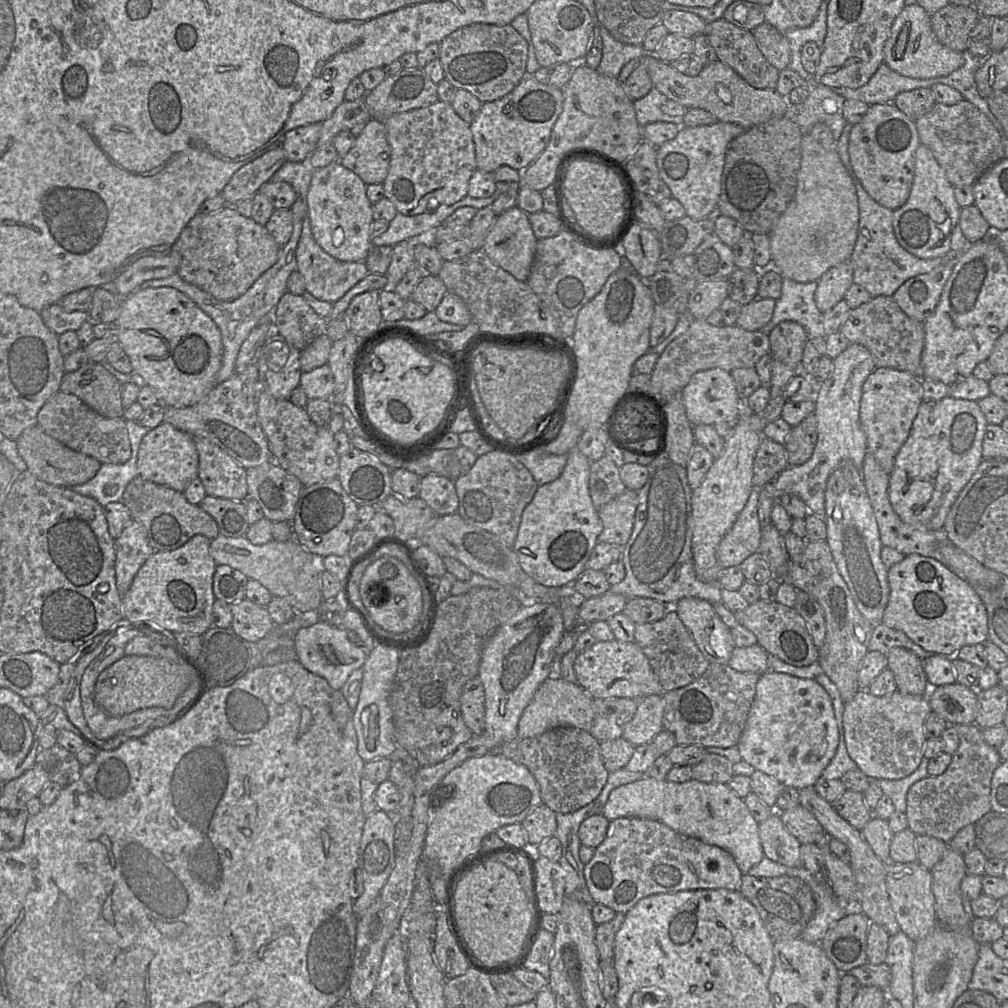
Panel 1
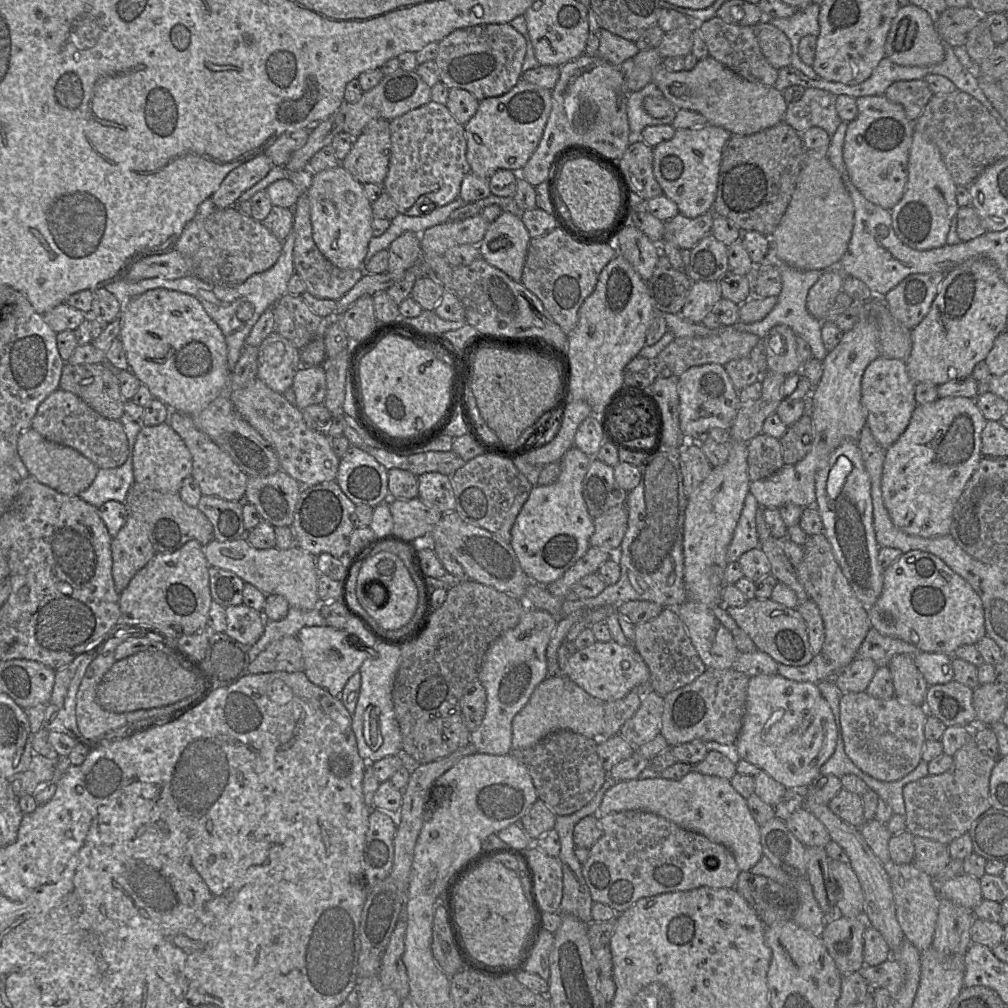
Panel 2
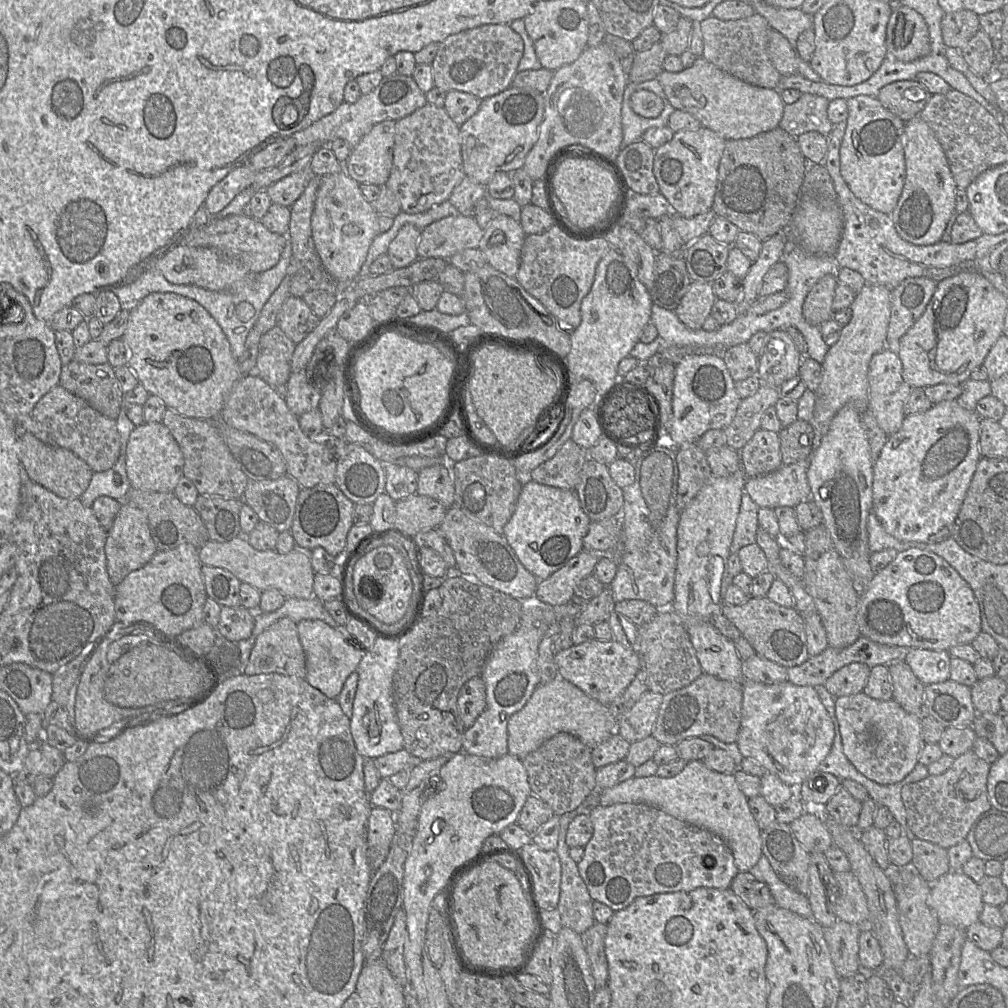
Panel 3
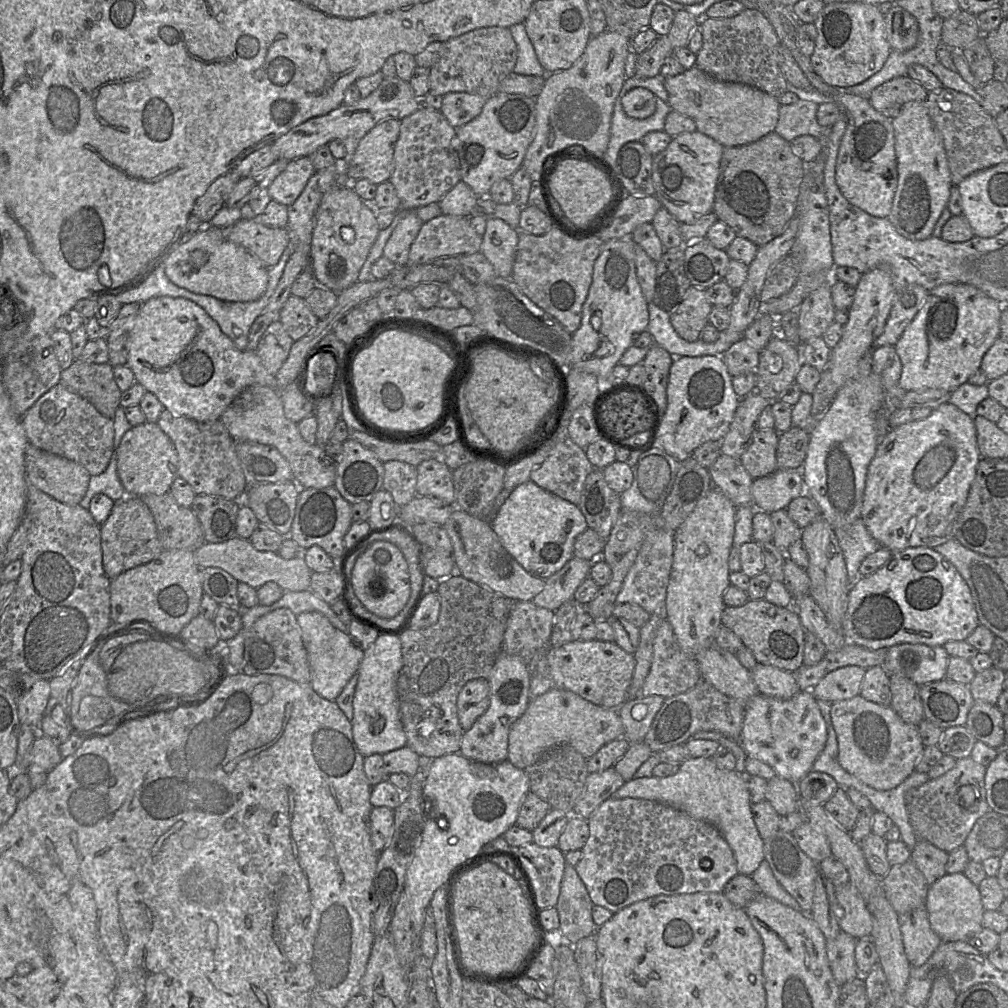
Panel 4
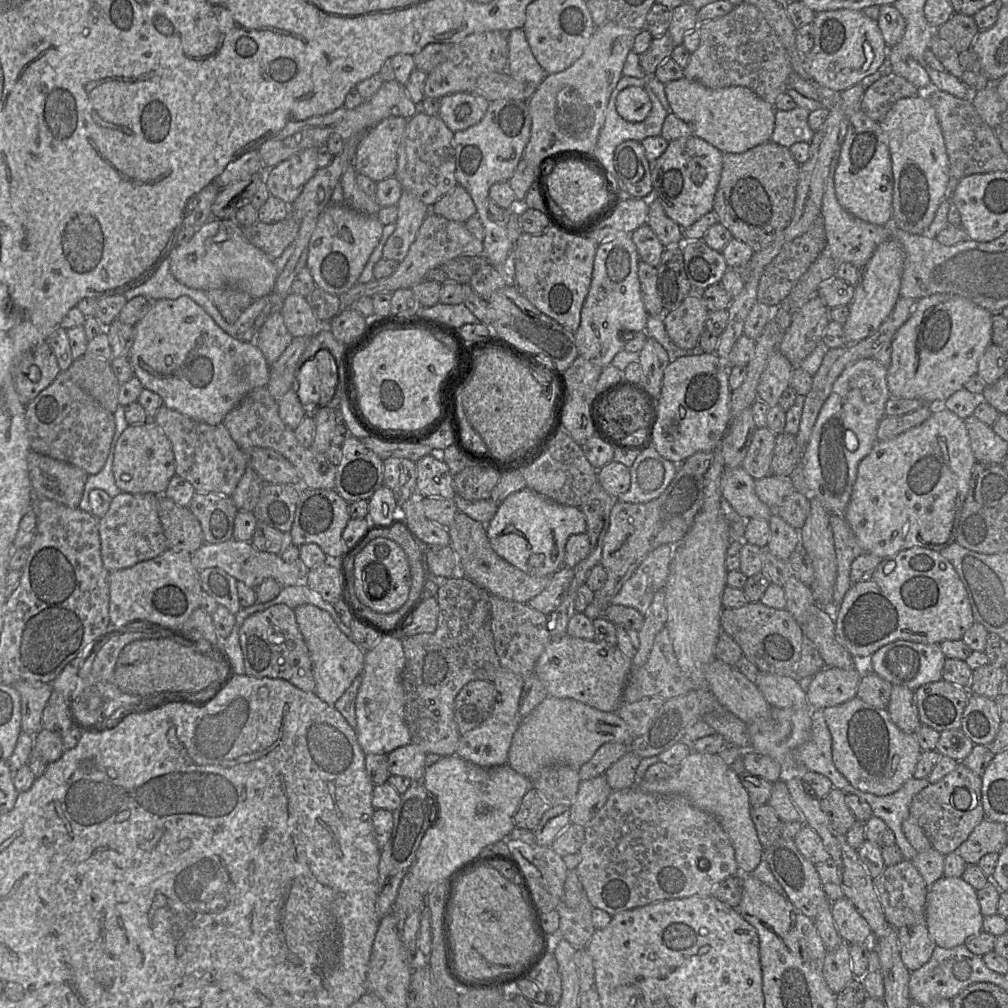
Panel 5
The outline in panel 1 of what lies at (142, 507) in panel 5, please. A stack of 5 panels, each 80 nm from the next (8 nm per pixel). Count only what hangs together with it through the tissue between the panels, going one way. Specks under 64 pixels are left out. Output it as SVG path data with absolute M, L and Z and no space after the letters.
M132 520L115 539L116 587L121 596L130 588L133 579L145 561L154 553L145 528Z

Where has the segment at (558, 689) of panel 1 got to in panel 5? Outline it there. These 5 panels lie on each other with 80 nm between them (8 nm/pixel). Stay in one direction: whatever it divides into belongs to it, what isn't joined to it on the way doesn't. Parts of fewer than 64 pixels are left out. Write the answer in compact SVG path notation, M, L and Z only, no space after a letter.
M546 698L516 729L508 752L507 764L527 778L551 766L580 769L596 751L609 742L630 744L633 735L616 712L604 712L570 698Z

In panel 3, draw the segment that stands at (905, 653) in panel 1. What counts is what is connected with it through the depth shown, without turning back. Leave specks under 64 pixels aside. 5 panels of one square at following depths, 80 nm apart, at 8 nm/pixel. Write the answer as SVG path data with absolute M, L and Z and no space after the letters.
M904 660L895 661L888 667L893 690L892 699L911 714L924 714L925 685Z

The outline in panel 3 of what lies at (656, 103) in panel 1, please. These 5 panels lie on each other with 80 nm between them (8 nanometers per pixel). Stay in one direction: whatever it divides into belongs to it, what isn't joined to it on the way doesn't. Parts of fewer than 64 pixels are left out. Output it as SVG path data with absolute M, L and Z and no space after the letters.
M657 79L645 81L641 83L628 82L623 95L621 119L622 119L622 147L642 140L642 135L649 128L668 127L670 115L675 109L665 101L664 108L660 115L656 118L644 118L637 115L631 108L631 95L638 90L648 90L656 94L658 97L666 97L665 93Z

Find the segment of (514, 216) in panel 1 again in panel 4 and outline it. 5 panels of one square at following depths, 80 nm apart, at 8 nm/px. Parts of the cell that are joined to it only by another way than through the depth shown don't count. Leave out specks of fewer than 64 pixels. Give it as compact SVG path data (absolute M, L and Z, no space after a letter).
M495 217L487 218L480 252L493 266L496 275L510 278L520 231Z

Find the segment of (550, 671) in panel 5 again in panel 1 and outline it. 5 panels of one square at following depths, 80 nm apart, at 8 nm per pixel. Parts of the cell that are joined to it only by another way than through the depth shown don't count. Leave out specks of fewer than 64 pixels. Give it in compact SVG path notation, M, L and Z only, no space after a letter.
M596 641L577 655L574 670L577 683L592 698L642 699L664 693L647 657L634 641Z

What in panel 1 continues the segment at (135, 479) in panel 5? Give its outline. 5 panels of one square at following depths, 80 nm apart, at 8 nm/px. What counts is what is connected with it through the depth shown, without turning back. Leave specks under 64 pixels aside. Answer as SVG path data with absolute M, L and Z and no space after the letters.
M162 422L149 430L141 440L137 455L137 469L138 476L143 479L183 492L192 480L198 478L198 465L198 452L193 437L167 422Z

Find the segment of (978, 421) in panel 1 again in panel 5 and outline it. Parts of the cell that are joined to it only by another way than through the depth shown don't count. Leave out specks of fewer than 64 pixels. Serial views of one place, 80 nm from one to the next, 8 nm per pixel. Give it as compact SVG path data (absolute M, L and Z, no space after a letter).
M934 406L931 416L920 425L894 438L877 441L858 465L850 501L843 513L863 551L886 559L912 547L942 551L955 543L976 462L964 420L943 406Z

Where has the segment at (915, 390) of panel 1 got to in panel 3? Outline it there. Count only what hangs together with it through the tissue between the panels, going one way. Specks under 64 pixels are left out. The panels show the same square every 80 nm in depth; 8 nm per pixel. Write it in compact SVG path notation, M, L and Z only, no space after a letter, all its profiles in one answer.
M885 348L875 354L868 367L868 410L873 414L878 426L888 435L896 433L902 426L906 415L904 405L913 388L903 379L902 361L898 354L890 348Z

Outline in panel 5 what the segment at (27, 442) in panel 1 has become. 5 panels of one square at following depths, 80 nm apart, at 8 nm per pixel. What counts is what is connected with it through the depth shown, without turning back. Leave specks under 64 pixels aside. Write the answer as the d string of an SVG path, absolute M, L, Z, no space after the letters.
M31 450L28 471L34 497L78 507L89 476L83 469Z

